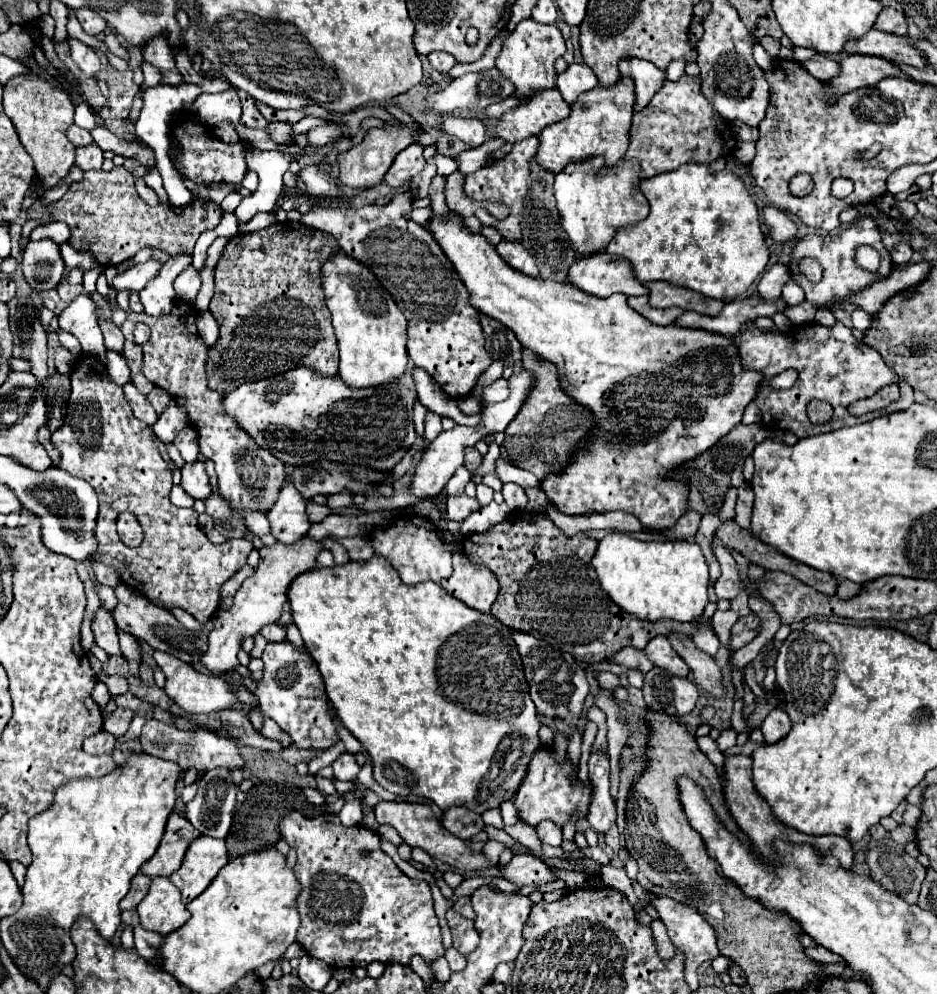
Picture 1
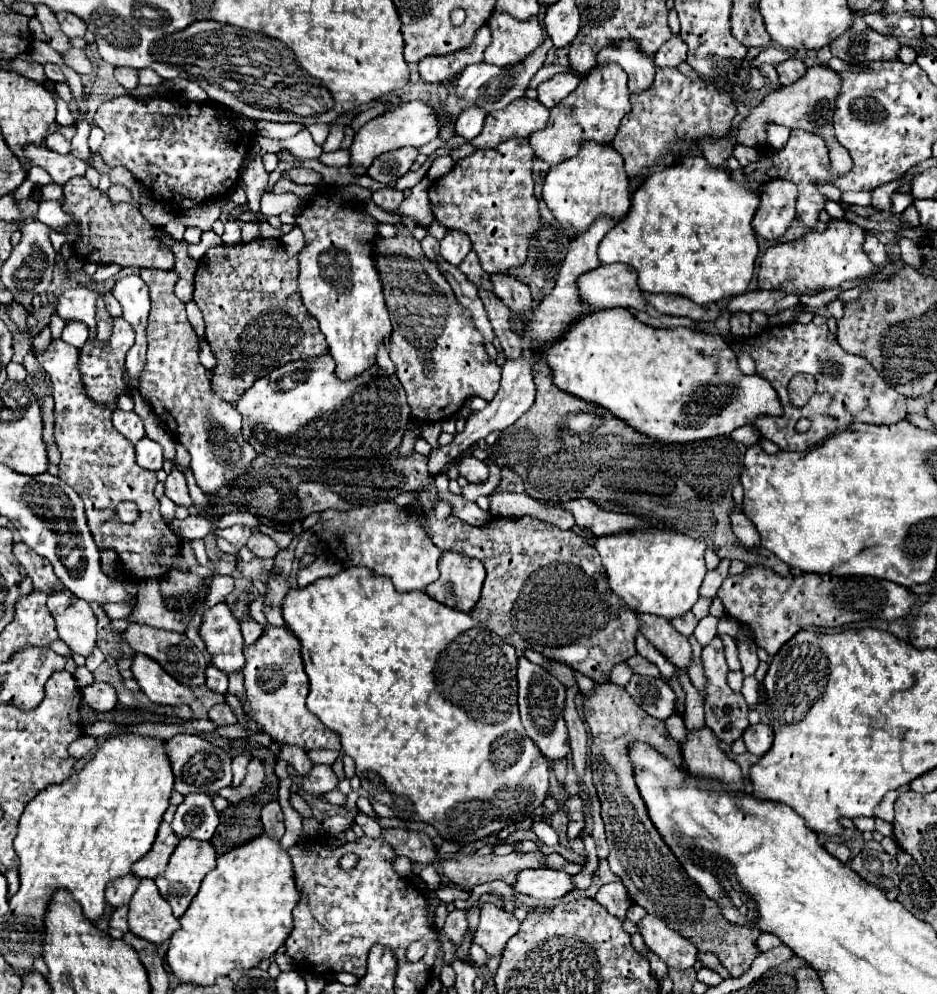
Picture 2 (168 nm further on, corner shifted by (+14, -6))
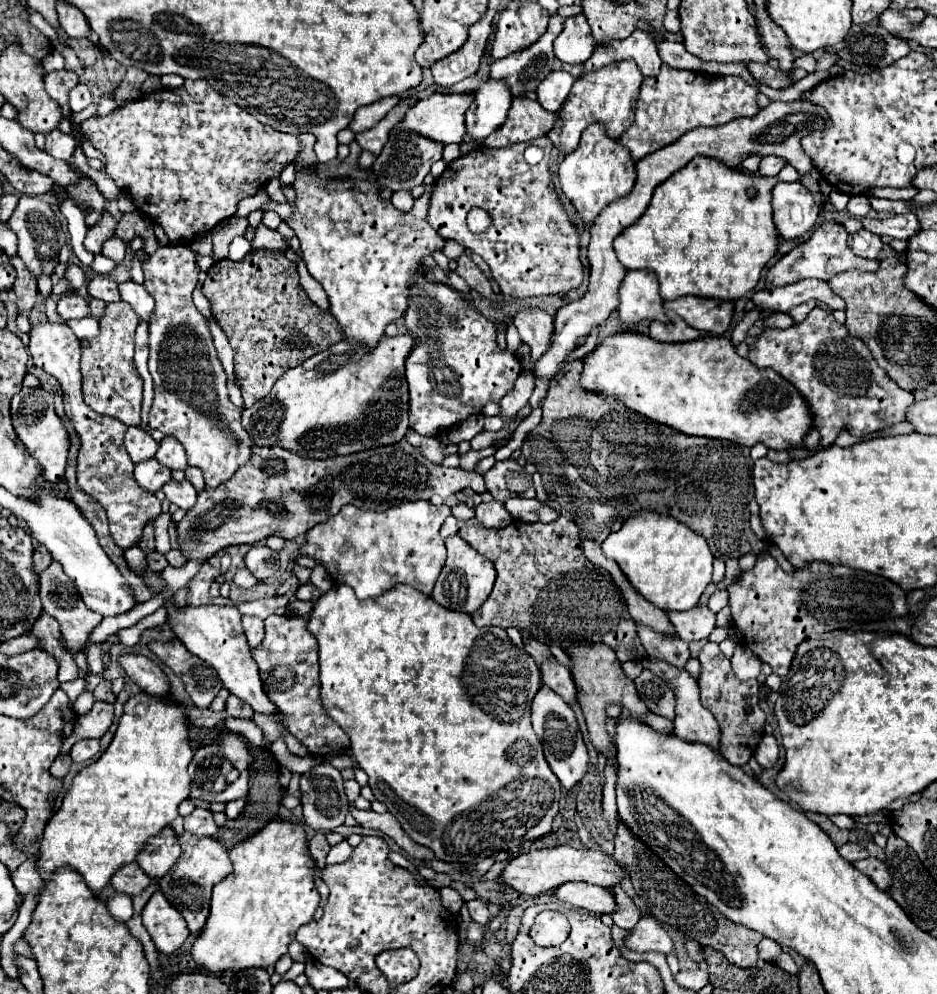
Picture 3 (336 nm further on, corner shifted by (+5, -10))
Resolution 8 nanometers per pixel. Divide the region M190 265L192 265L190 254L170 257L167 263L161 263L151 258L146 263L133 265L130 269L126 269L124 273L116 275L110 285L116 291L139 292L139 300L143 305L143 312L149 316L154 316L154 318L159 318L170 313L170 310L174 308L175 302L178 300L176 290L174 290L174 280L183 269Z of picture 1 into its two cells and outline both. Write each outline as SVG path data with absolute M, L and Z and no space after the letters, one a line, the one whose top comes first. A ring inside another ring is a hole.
M190 254L176 255L170 257L167 263L163 263L155 277L148 280L146 286L143 286L139 292L139 300L145 314L159 318L170 313L178 300L174 290L174 280L190 265L192 265Z
M148 259L146 263L133 265L130 269L126 269L124 273L116 275L110 285L112 285L112 289L116 291L140 292L143 286L146 286L146 282L155 277L155 274L162 268L162 265L163 263L158 260Z

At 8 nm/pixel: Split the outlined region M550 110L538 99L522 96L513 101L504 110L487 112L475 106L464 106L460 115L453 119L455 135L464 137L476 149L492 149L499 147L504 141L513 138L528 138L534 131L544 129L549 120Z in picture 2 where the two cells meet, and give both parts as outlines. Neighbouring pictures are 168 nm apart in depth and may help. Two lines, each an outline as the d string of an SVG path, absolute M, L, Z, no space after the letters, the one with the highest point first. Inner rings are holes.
M522 96L504 110L488 112L483 129L470 144L476 149L499 147L513 138L528 138L534 131L544 129L550 110L538 99Z
M464 106L460 115L453 119L455 135L464 137L469 143L471 139L475 139L480 134L487 116L488 112L483 108Z

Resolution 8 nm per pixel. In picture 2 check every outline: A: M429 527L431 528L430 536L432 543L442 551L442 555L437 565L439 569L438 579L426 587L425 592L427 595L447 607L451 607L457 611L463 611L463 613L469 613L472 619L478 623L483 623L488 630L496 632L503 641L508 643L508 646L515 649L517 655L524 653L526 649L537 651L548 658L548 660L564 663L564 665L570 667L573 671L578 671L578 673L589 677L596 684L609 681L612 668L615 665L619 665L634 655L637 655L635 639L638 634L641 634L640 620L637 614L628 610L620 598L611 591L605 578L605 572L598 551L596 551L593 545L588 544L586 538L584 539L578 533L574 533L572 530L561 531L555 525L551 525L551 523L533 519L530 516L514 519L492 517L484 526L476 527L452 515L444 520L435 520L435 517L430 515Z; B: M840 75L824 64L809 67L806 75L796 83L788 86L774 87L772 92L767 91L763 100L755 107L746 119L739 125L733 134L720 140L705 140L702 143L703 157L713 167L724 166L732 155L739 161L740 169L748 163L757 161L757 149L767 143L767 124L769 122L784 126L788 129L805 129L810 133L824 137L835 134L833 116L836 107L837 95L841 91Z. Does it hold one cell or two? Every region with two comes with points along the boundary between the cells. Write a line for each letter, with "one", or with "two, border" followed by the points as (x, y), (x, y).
A: two, border (442, 552), (454, 550), (476, 558), (483, 566), (484, 580), (480, 595), (469, 613)
B: two, border (756, 150), (752, 146), (737, 143), (732, 148), (732, 154)

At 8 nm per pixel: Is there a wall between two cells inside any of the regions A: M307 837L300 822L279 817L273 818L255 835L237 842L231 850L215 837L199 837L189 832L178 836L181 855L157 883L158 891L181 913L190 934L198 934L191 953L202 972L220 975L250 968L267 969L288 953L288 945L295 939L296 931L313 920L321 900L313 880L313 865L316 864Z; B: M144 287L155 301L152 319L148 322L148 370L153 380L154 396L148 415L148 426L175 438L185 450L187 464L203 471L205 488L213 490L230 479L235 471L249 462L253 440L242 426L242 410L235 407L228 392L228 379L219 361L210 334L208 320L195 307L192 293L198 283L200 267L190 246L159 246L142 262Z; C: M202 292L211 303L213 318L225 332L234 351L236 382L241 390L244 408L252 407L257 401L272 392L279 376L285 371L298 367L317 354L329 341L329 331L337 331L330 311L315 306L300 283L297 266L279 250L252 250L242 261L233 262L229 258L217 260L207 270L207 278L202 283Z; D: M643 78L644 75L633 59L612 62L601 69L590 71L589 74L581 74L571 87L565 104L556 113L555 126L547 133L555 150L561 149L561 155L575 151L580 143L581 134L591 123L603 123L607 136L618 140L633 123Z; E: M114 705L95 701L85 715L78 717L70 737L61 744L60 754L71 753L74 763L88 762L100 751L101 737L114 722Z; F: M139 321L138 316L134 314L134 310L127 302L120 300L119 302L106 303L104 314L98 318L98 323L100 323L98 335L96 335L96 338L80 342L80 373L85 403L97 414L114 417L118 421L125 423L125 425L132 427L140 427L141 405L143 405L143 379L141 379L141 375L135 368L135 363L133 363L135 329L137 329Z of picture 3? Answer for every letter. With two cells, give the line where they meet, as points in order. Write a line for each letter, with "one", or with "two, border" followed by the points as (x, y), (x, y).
A: two, border (228, 850), (227, 856), (231, 861), (232, 870), (212, 887), (208, 916), (199, 934)
B: one
C: one
D: one
E: two, border (98, 740), (96, 738), (79, 740), (70, 750)
F: one

